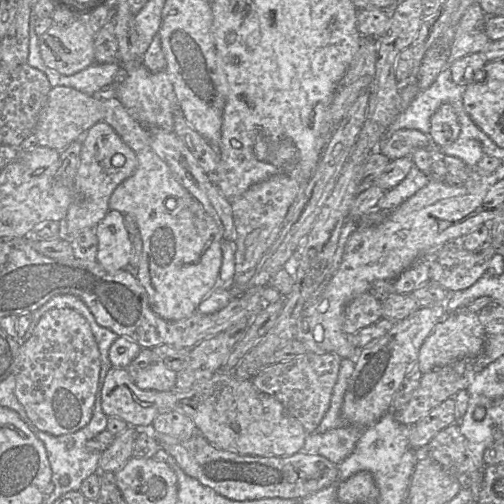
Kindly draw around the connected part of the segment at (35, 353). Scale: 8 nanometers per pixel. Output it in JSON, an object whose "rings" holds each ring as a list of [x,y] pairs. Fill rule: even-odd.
{"rings":[[[48,310],[34,327],[31,336],[21,344],[14,372],[15,396],[32,425],[52,435],[70,434],[86,426],[93,414],[99,389],[100,352],[87,320],[75,310]]]}

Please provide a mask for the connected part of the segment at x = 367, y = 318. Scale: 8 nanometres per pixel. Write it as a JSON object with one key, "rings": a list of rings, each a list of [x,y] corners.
{"rings":[[[369,292],[354,298],[345,309],[343,330],[352,335],[383,317],[381,301]]]}

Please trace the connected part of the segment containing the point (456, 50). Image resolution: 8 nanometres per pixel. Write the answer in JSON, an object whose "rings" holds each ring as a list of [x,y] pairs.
{"rings":[[[478,1],[467,9],[456,28],[448,66],[467,55],[481,53],[487,47],[491,40],[486,34],[486,17]]]}

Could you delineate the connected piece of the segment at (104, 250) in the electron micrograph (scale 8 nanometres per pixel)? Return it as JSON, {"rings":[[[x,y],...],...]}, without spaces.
{"rings":[[[110,210],[95,227],[95,232],[98,238],[96,261],[109,273],[131,269],[133,244],[124,214]]]}

